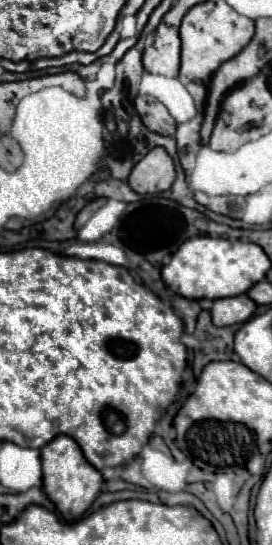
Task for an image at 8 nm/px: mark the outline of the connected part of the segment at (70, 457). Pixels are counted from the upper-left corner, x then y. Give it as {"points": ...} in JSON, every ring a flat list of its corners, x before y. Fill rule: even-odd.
{"points":[[65,434,53,438,49,444,41,448,41,462,43,462,43,490,57,506,57,510,63,514,63,518,75,520,83,516,103,488,101,472,85,460,79,444]]}

